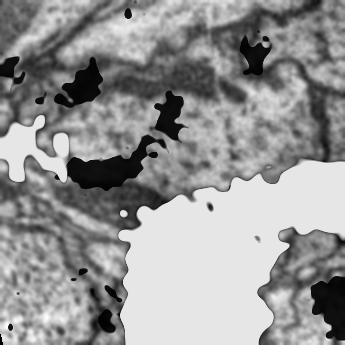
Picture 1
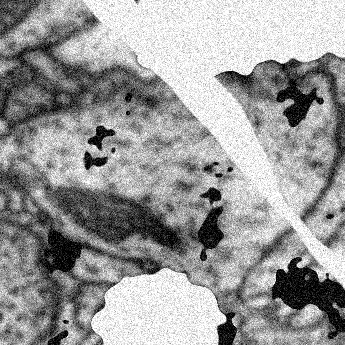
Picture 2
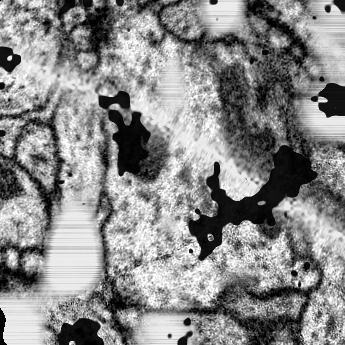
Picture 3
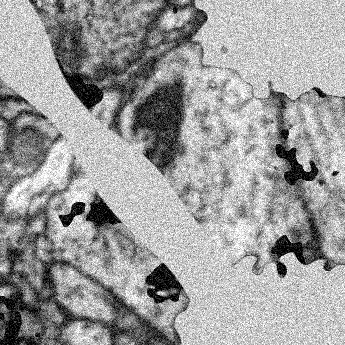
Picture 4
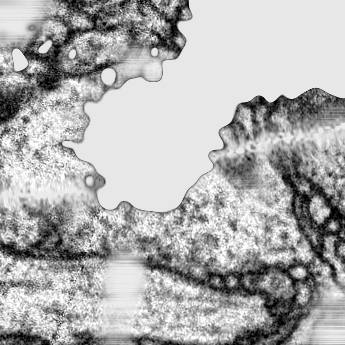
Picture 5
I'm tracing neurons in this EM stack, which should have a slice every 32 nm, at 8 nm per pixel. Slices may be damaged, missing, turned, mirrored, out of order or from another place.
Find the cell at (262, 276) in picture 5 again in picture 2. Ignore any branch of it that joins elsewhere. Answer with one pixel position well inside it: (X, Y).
(27, 99)

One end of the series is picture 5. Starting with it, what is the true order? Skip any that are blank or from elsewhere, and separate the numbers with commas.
5, 4, 2, 1, 3

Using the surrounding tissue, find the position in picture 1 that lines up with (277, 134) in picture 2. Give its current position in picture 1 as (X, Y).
(254, 124)

